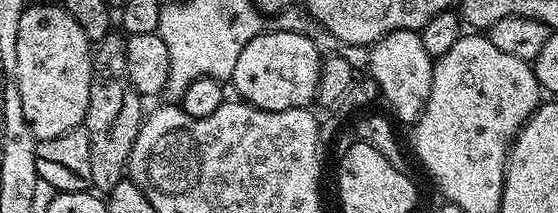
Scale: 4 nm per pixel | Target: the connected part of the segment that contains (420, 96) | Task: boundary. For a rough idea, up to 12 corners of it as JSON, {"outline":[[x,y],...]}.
{"outline":[[420,33],[368,47],[368,77],[398,123],[421,115],[434,59]]}

